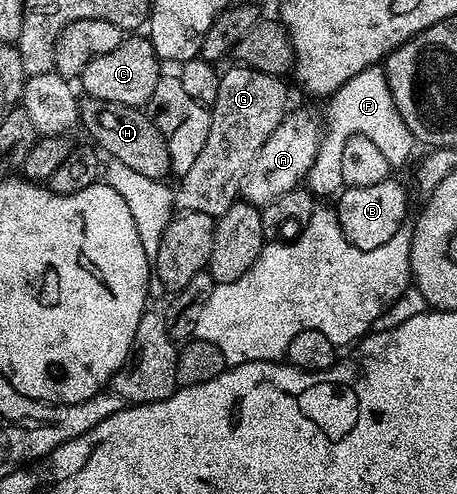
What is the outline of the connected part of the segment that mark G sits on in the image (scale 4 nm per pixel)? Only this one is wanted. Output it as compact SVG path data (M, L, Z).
M240 63L232 67L234 69L221 73L219 95L211 106L213 118L211 131L207 131L207 143L203 143L203 151L199 151L193 166L180 174L178 181L181 182L175 185L178 210L206 213L214 219L222 217L240 198L243 175L247 175L255 155L259 155L259 147L267 143L271 131L275 131L285 118L285 104L289 101L286 82L282 78L249 69Z

